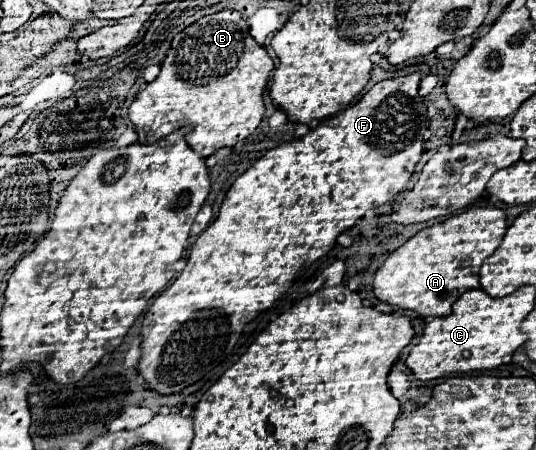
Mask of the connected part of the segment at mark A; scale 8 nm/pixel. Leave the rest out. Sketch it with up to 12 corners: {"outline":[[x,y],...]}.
{"outline":[[471,206],[389,254],[373,294],[451,314],[507,230]]}

